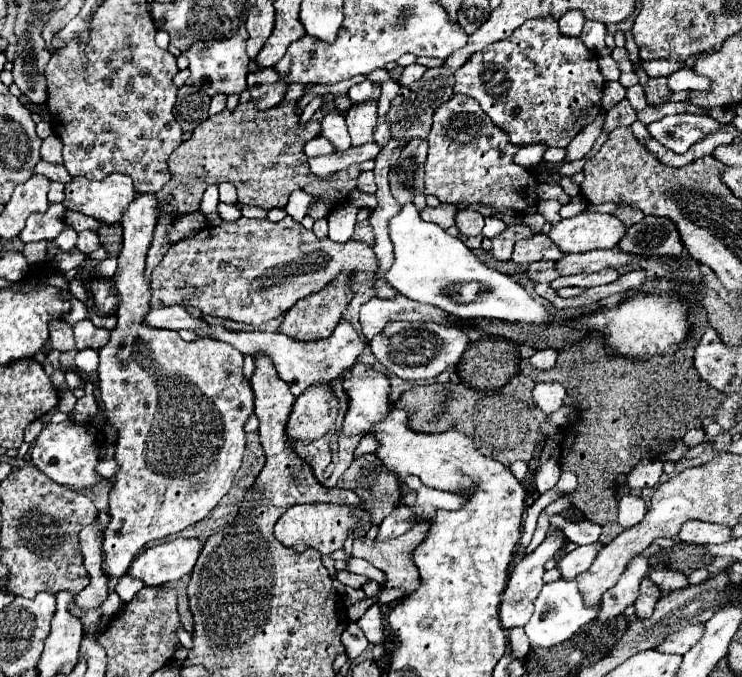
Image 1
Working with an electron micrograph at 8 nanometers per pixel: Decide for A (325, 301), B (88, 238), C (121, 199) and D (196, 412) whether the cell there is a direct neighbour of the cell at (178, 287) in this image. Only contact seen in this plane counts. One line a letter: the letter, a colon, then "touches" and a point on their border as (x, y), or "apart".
A: touches (319, 290)
B: apart
C: apart
D: touches (150, 294)

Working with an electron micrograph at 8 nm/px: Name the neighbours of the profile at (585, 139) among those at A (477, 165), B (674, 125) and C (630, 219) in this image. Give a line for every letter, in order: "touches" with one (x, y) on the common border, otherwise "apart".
A: apart
B: apart
C: apart

